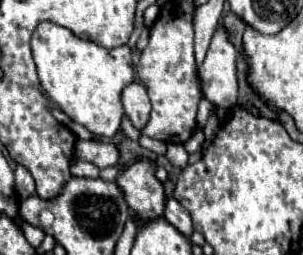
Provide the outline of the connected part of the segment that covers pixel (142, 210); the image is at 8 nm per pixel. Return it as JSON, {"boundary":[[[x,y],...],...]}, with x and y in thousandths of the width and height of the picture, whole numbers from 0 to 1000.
{"boundary":[[[465,620],[446,643],[419,651],[393,682],[386,722],[413,753],[413,784],[465,878],[538,839],[545,816],[538,722],[512,698],[505,643],[485,620]]]}

